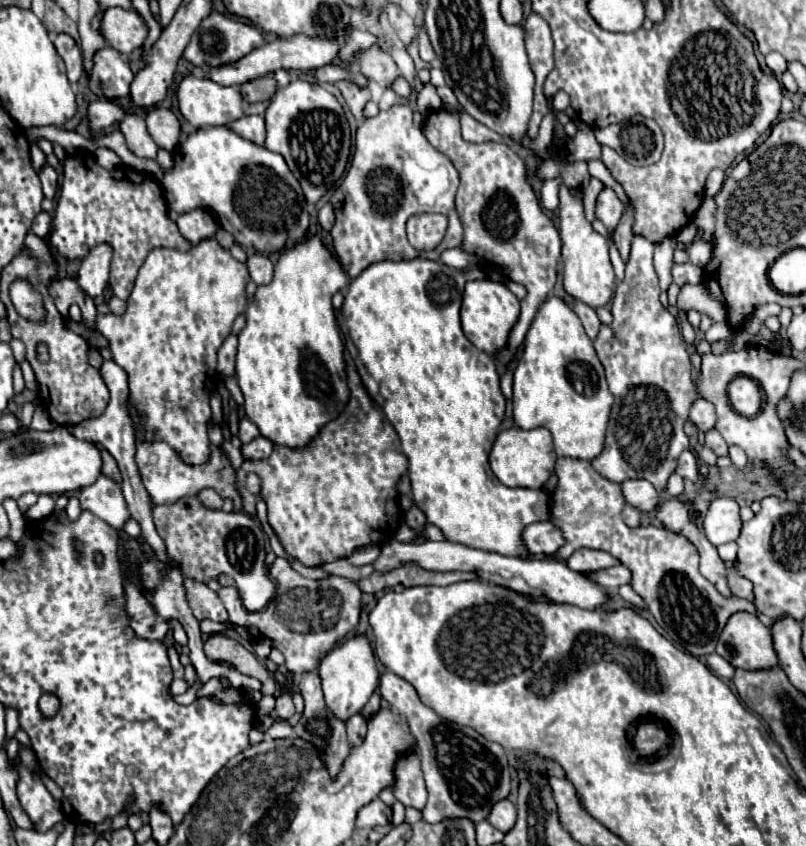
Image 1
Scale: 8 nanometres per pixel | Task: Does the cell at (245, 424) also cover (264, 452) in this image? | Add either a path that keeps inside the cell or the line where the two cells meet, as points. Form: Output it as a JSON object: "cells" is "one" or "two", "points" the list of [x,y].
{"cells":"two","points":[[243,444],[250,443],[250,441],[253,441],[254,439],[256,439],[256,437],[261,436]]}

